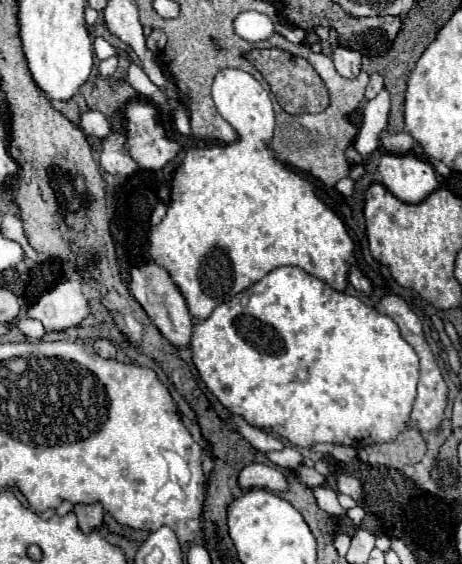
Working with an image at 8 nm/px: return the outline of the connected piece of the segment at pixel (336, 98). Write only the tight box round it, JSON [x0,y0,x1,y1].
[252,32,368,186]

